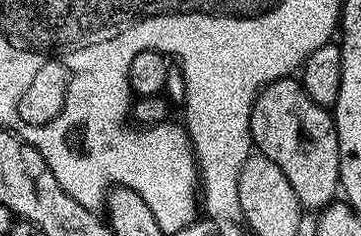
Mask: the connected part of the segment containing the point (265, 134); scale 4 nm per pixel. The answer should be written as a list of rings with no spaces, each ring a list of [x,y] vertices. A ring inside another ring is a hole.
[[[291,76],[276,78],[260,89],[251,103],[251,140],[258,153],[273,160],[273,164],[285,172],[285,180],[293,184],[293,192],[297,192],[304,207],[321,208],[336,197],[340,184],[339,137],[335,131],[335,119],[304,92],[302,81]]]

